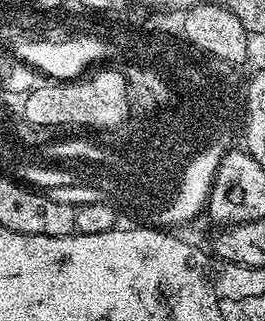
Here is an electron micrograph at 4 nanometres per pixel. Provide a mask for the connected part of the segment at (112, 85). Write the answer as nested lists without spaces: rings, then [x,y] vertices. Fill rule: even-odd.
[[[98,69],[93,72],[95,80],[92,83],[75,84],[73,81],[50,81],[47,87],[38,87],[31,90],[25,97],[30,101],[30,119],[40,123],[94,123],[103,129],[117,129],[119,119],[122,119],[123,111],[126,111],[125,91],[123,91],[123,79],[118,75],[109,73],[106,69]]]

